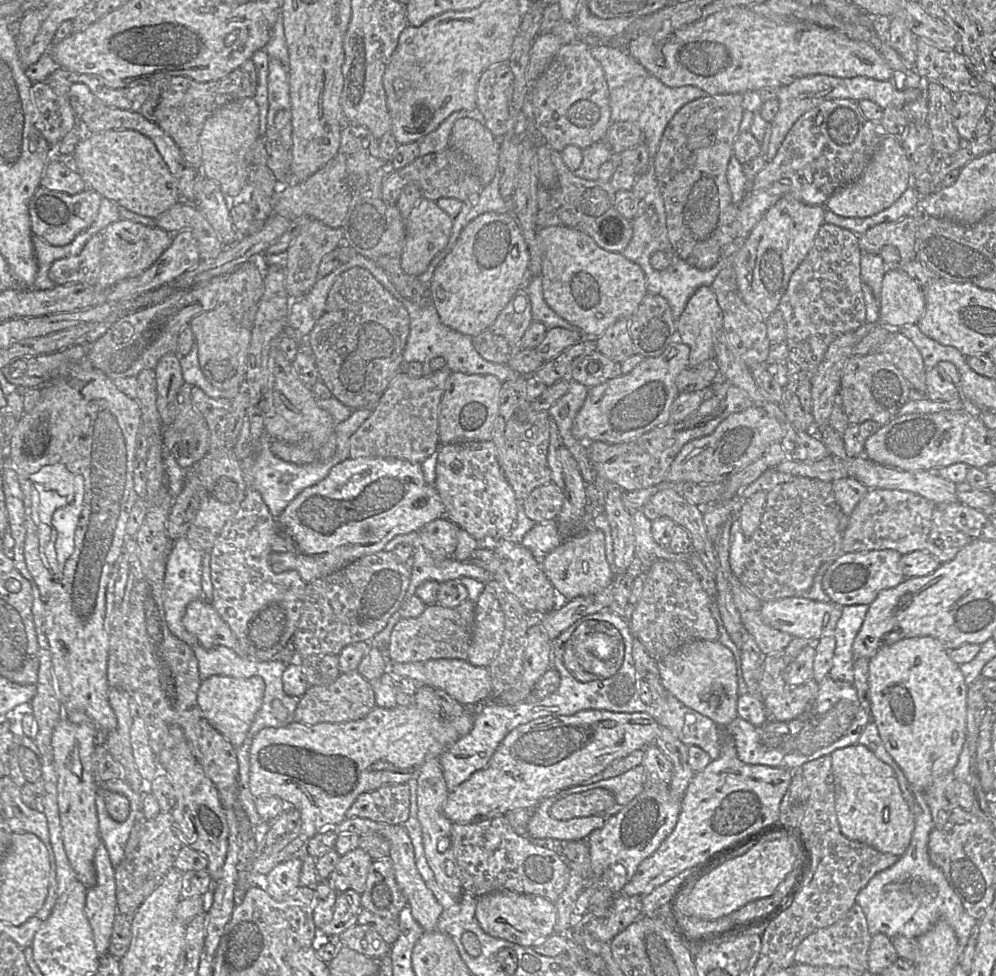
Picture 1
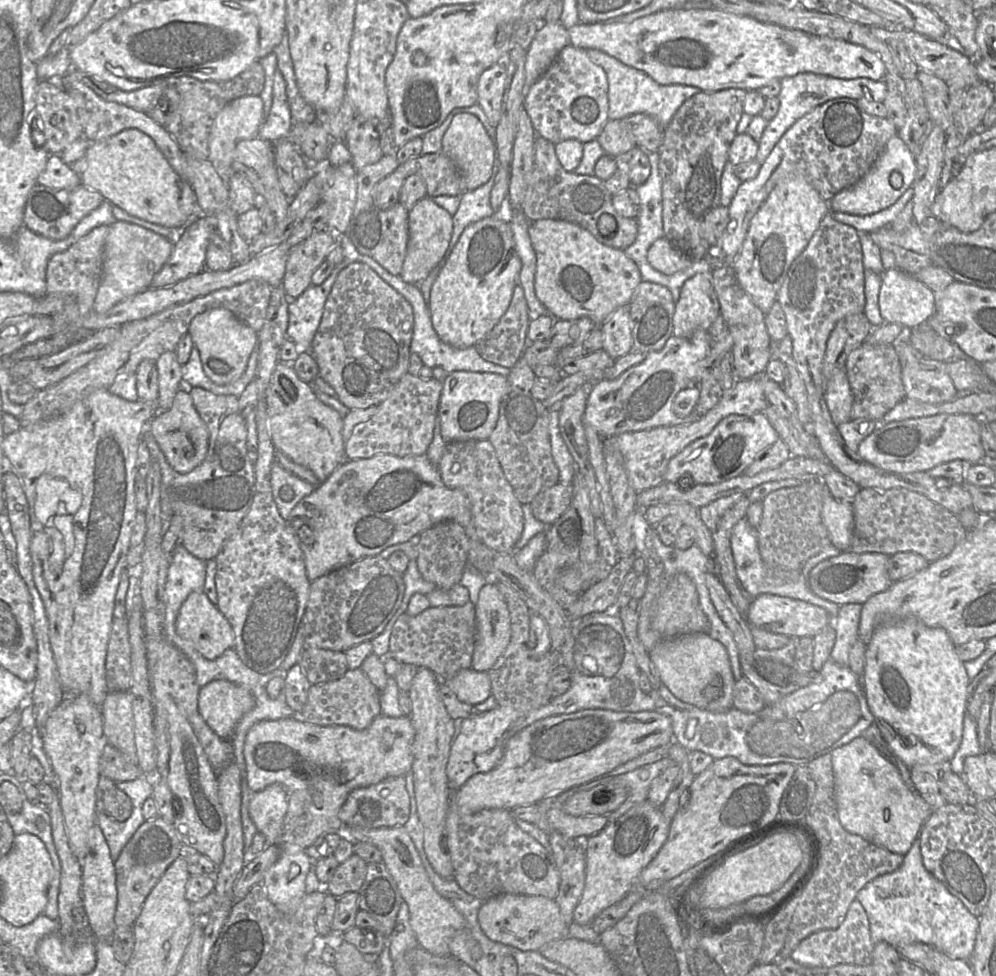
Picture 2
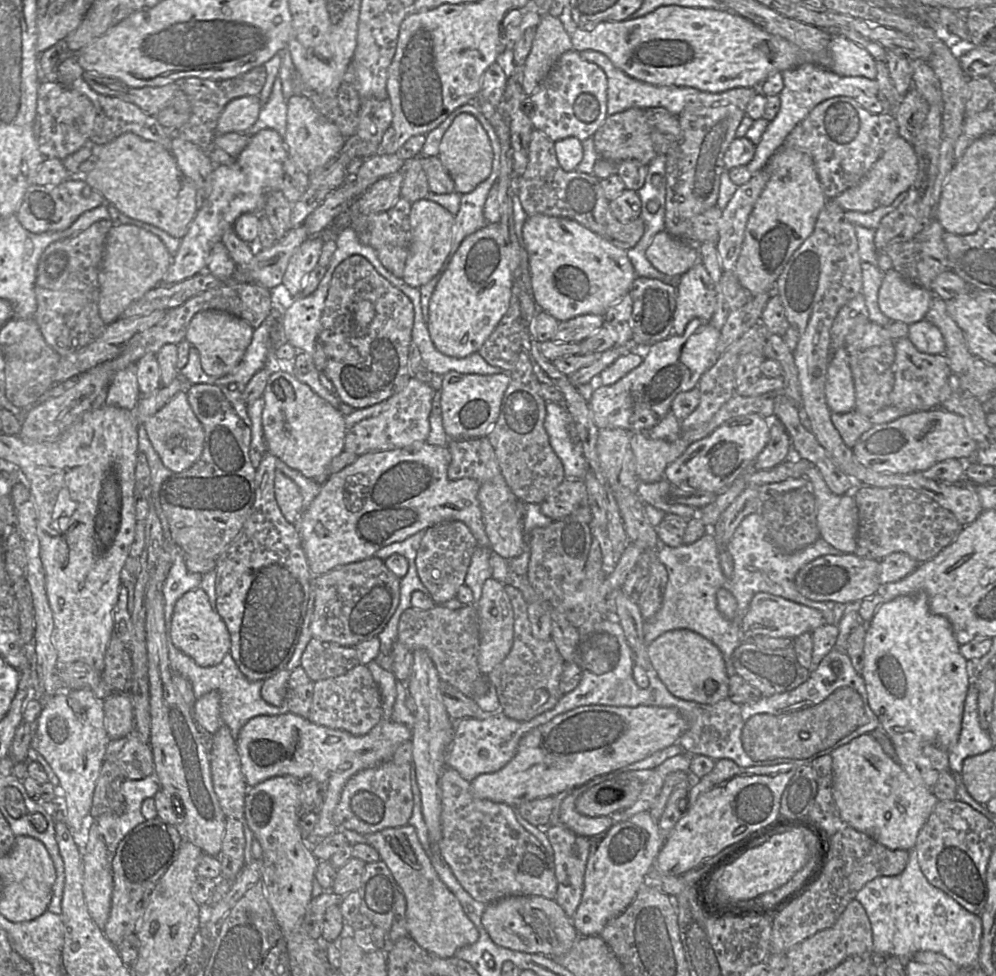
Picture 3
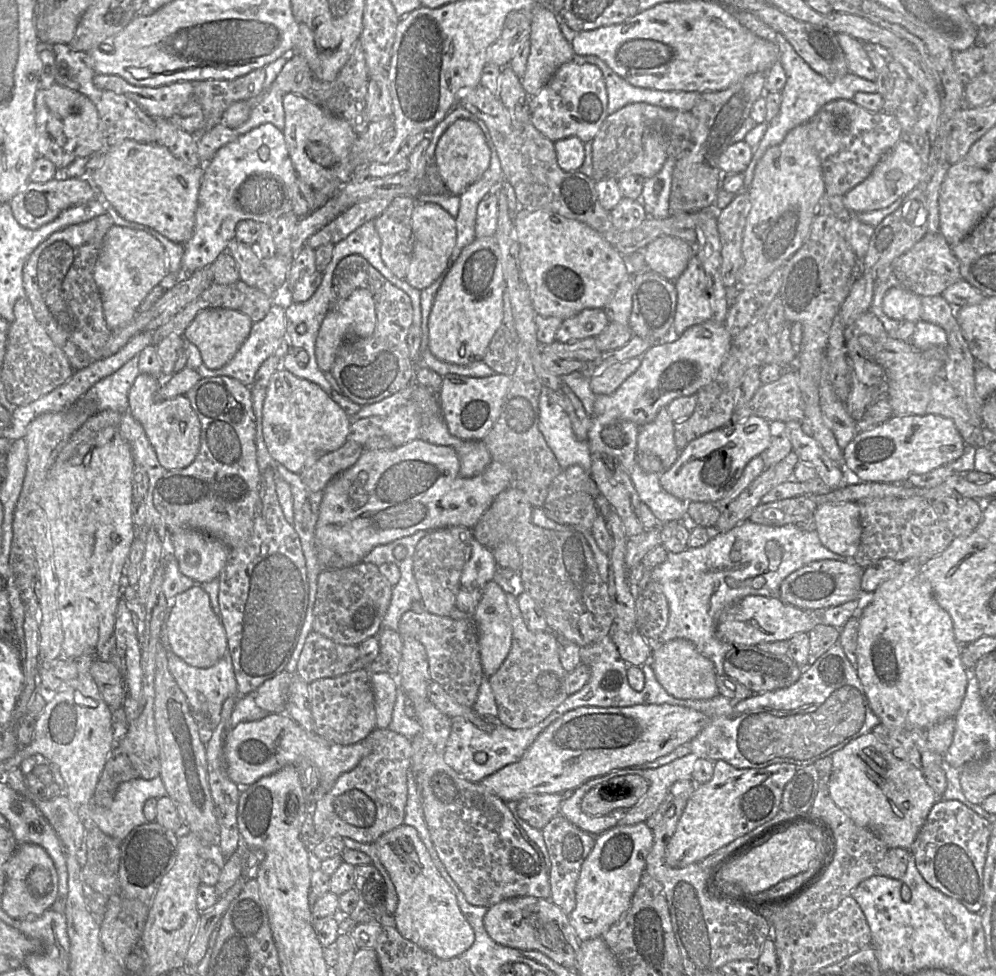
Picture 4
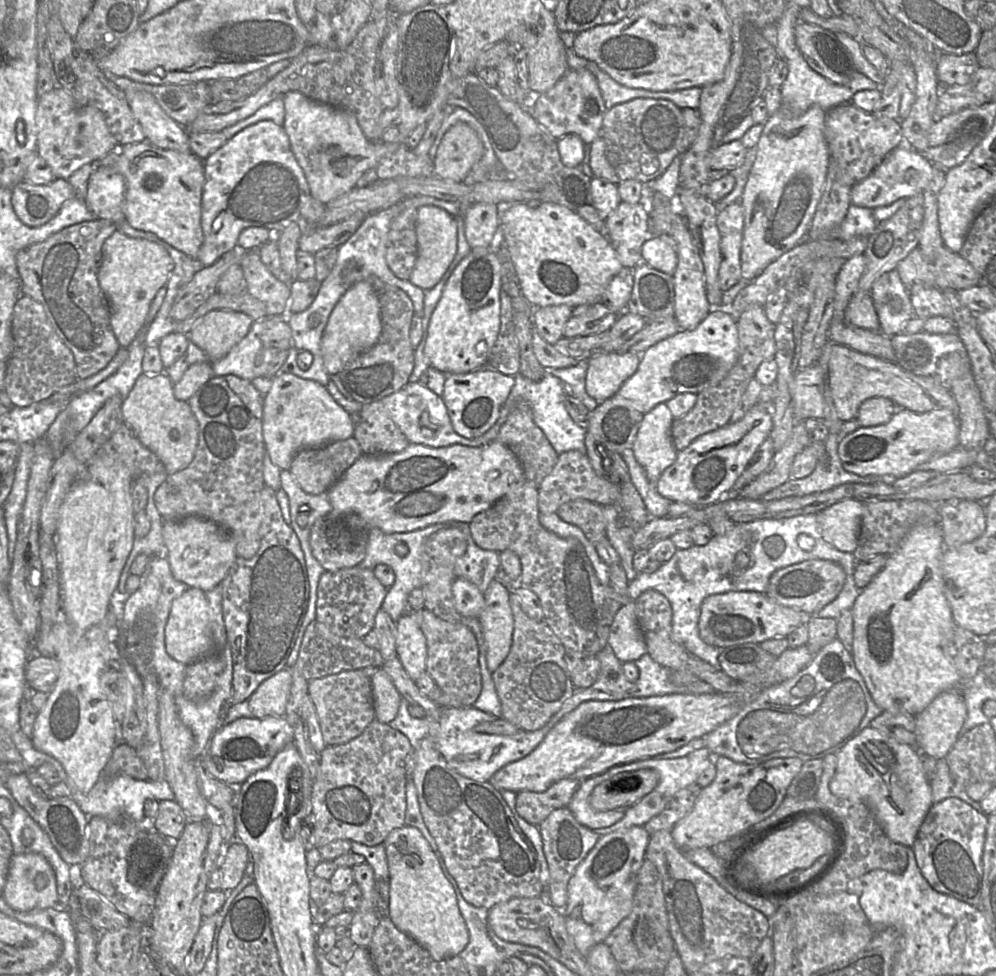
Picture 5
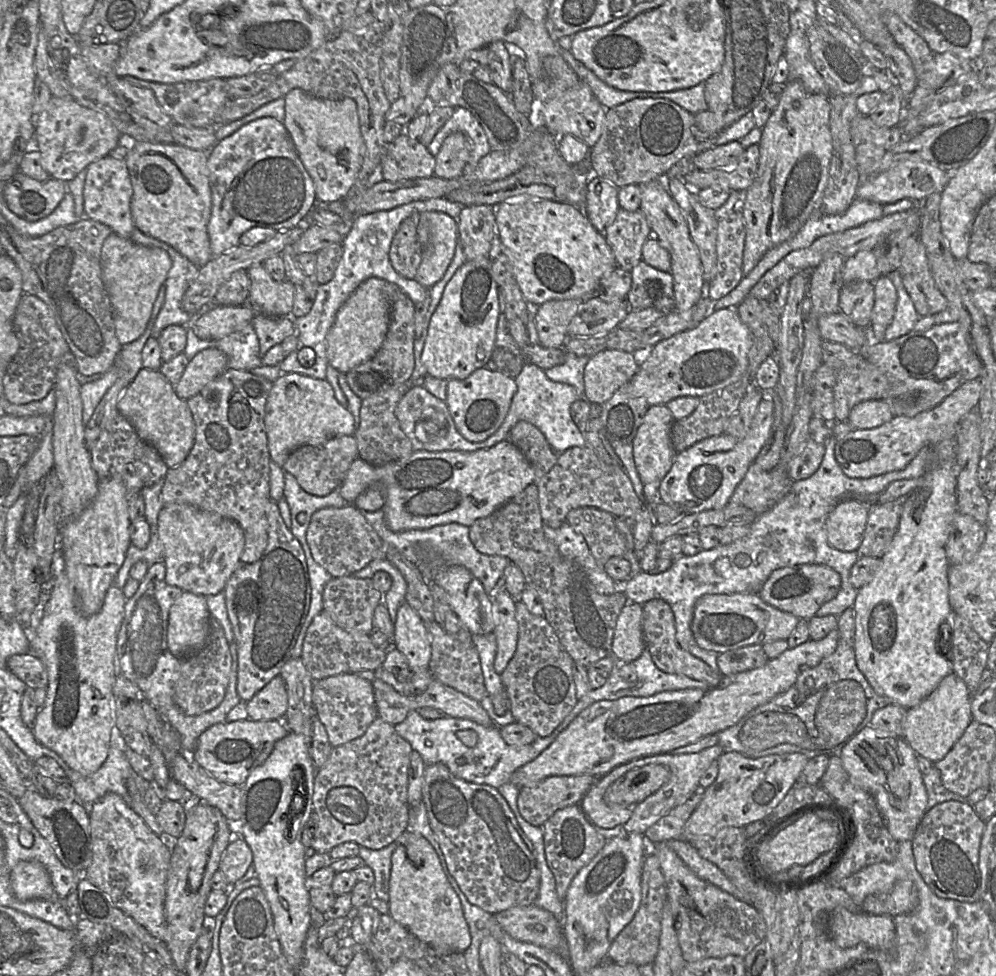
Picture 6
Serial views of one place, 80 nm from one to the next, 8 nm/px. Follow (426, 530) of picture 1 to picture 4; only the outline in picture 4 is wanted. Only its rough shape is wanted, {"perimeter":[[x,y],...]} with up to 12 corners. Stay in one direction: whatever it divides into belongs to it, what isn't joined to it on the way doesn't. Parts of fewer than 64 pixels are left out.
{"perimeter":[[471,529],[430,531],[413,572],[426,611],[450,616]]}

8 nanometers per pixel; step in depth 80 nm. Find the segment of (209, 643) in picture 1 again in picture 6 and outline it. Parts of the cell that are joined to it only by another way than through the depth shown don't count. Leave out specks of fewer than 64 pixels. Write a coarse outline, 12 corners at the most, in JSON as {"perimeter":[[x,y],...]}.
{"perimeter":[[183,591],[170,608],[170,652],[198,652],[209,632],[206,597]]}

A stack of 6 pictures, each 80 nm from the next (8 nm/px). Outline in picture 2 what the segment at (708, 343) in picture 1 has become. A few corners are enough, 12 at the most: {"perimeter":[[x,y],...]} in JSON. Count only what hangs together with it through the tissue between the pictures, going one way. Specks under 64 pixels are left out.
{"perimeter":[[711,274],[686,280],[673,335],[708,331],[720,305]]}

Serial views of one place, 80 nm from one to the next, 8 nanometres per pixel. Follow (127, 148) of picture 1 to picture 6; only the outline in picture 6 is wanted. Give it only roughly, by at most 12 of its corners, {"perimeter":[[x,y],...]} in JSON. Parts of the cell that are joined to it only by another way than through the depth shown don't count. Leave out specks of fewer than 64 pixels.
{"perimeter":[[133,143],[135,228],[213,258],[205,151]]}

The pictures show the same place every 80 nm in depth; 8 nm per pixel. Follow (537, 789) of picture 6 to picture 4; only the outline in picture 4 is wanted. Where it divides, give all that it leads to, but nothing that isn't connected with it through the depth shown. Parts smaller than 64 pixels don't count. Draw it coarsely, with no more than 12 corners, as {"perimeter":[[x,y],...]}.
{"perimeter":[[534,794],[516,812],[542,829],[559,813],[567,794]]}

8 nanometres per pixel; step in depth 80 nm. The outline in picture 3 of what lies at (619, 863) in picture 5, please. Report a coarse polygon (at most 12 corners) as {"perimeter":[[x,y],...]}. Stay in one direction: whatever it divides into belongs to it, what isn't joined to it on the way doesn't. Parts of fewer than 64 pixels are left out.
{"perimeter":[[649,811],[590,838],[580,937],[633,901],[663,846]]}

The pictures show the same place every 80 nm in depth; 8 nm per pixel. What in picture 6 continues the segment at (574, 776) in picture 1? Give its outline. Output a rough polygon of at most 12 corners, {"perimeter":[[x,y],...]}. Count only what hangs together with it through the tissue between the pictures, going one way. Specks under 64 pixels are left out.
{"perimeter":[[839,631],[706,690],[594,702],[521,788],[602,777],[738,723],[836,650]]}

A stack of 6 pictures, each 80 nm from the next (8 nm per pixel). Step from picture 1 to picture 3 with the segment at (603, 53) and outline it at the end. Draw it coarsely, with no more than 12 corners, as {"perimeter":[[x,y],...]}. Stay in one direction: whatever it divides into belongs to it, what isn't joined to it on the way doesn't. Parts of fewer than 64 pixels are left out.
{"perimeter":[[601,52],[580,56],[607,77],[608,116],[665,108],[678,116],[700,90],[627,75]]}

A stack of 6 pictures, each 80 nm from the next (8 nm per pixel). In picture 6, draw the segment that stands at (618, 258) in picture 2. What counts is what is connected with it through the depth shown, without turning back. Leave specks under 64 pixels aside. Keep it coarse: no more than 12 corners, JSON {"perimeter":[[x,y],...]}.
{"perimeter":[[518,195],[496,234],[528,302],[584,300],[618,266],[569,203]]}

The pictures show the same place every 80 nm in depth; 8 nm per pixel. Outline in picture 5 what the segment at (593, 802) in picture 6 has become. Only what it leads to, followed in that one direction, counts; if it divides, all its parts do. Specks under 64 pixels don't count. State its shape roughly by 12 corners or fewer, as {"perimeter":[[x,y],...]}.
{"perimeter":[[614,766],[581,781],[567,808],[591,830],[610,827],[623,811],[599,812],[589,803],[596,786],[624,772]]}

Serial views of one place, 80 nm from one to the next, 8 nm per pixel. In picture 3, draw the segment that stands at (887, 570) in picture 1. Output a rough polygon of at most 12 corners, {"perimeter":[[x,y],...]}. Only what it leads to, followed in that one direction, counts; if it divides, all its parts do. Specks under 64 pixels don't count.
{"perimeter":[[825,555],[795,586],[819,602],[860,603],[880,587],[880,561]]}

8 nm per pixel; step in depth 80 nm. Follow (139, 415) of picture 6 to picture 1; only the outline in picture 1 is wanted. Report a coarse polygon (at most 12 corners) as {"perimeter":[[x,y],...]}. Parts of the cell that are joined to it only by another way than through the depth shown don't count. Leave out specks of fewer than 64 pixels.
{"perimeter":[[178,395],[178,415],[163,429],[164,449],[189,469],[207,453],[210,431],[191,399]]}

